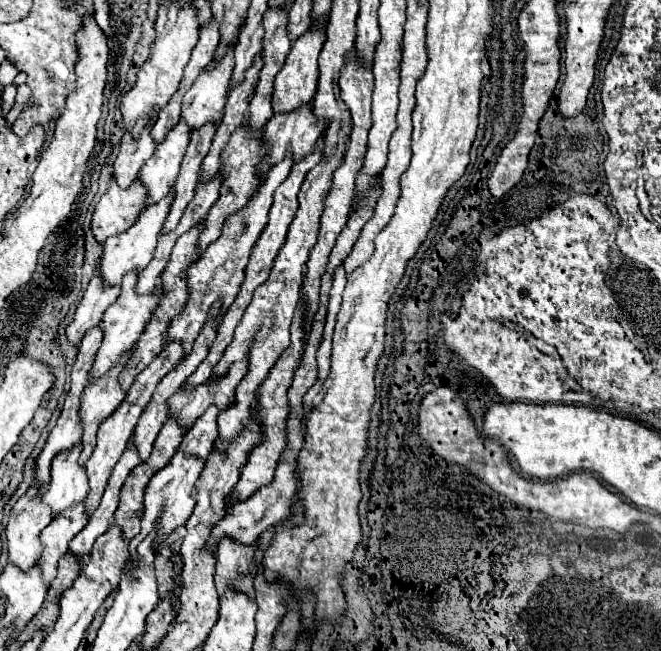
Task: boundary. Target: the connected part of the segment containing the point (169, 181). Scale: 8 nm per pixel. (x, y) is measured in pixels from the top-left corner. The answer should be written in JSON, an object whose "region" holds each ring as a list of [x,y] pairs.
{"region":[[[180,121],[140,169],[136,181],[140,181],[140,185],[146,189],[146,205],[154,205],[154,201],[160,201],[162,197],[166,197],[166,193],[170,193],[188,141],[190,127]]]}

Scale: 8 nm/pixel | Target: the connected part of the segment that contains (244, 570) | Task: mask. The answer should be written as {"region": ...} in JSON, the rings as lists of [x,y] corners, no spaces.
{"region":[[[228,537],[222,539],[222,543],[218,545],[218,553],[216,553],[216,573],[214,573],[214,585],[218,589],[218,595],[226,593],[226,589],[238,589],[242,593],[248,593],[254,595],[252,591],[252,579],[254,579],[254,549],[256,545],[252,547],[246,547],[246,545],[240,545]]]}

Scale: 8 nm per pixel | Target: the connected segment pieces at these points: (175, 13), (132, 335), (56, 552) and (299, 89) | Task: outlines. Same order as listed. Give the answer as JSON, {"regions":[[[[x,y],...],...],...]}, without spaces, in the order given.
{"regions":[[[[188,1],[186,5],[172,3],[168,9],[168,19],[162,27],[162,31],[156,35],[148,59],[140,65],[136,73],[134,85],[122,95],[120,111],[122,111],[122,129],[130,133],[132,137],[138,137],[138,131],[142,131],[146,125],[154,121],[154,113],[166,107],[170,97],[176,93],[182,71],[190,59],[190,53],[194,45],[198,43],[198,19],[196,19],[196,9]]],[[[128,273],[128,275],[122,279],[122,293],[120,293],[120,297],[116,299],[114,305],[110,305],[110,307],[104,311],[104,317],[102,317],[102,321],[100,321],[100,327],[104,329],[104,333],[102,333],[102,343],[100,343],[100,347],[98,347],[98,351],[96,351],[96,359],[94,359],[92,367],[90,367],[90,373],[88,373],[90,379],[102,377],[104,373],[108,373],[108,371],[118,363],[118,357],[122,357],[122,353],[126,353],[126,349],[130,349],[130,347],[136,343],[136,339],[140,337],[140,333],[142,333],[146,321],[150,319],[150,315],[152,315],[152,311],[154,311],[154,307],[158,305],[158,287],[160,287],[160,283],[156,285],[156,289],[154,289],[150,295],[136,295],[136,293],[134,293],[136,279],[138,279],[136,273]]],[[[78,503],[70,509],[66,509],[62,515],[58,515],[42,533],[40,533],[40,543],[42,543],[42,553],[36,561],[40,567],[42,579],[50,585],[56,577],[56,565],[58,559],[68,551],[70,539],[86,525],[88,517],[84,513],[84,503]]],[[[322,29],[312,31],[312,33],[306,31],[302,37],[298,37],[294,41],[292,51],[286,57],[286,63],[274,81],[274,95],[272,95],[274,113],[290,113],[292,109],[312,103],[316,87],[318,87],[318,53],[320,53],[324,41],[326,41],[326,33]]]]}

